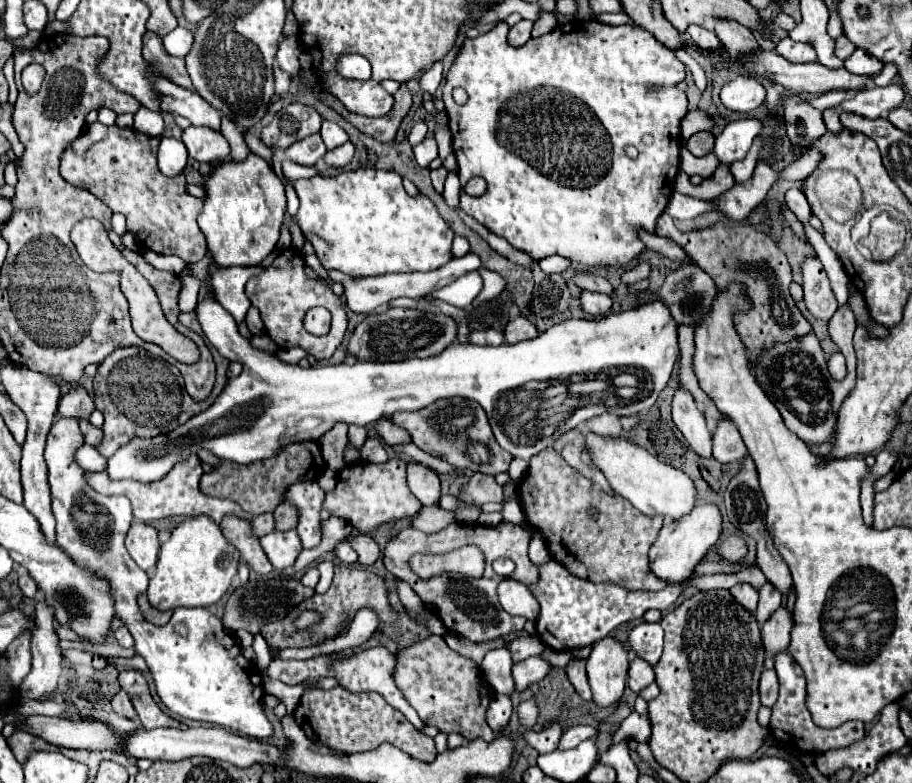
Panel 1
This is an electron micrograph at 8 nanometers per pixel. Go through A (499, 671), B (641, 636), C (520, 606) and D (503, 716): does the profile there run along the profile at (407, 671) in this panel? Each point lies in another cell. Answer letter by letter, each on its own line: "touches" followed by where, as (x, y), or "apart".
A: touches (486, 681)
B: apart
C: apart
D: touches (486, 715)

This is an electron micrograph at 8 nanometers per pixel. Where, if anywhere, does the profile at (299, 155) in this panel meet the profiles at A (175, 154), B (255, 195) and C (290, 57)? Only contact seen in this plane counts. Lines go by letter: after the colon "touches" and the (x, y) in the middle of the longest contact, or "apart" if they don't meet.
A: apart
B: apart
C: apart

